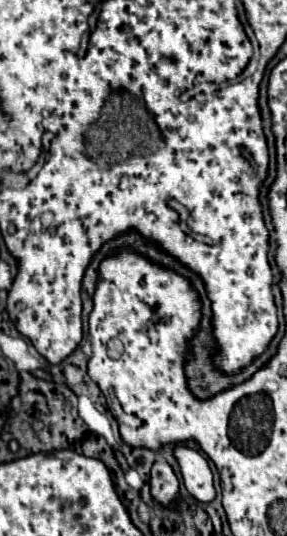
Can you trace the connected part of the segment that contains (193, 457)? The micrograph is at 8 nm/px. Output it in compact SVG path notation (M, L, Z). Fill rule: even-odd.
M177 445L173 449L173 455L179 463L187 491L201 503L213 501L215 487L213 487L213 473L209 469L207 459L197 449L189 449L185 445Z

